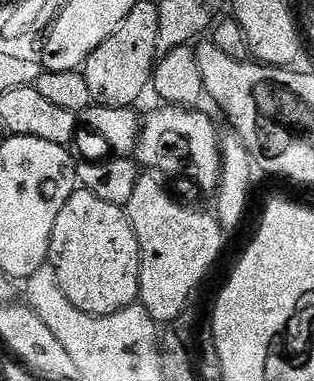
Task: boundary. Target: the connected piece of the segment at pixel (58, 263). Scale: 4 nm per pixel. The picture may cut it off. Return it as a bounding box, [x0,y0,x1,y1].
[50,188,139,317]

